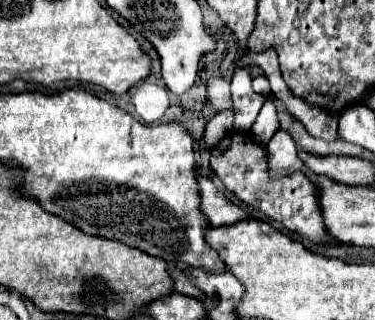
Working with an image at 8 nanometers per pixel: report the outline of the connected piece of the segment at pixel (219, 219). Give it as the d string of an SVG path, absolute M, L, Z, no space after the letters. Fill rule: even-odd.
M200 177L200 195L202 195L200 207L214 227L228 227L244 219L250 219L250 213L240 209L222 191L218 191L210 177Z

